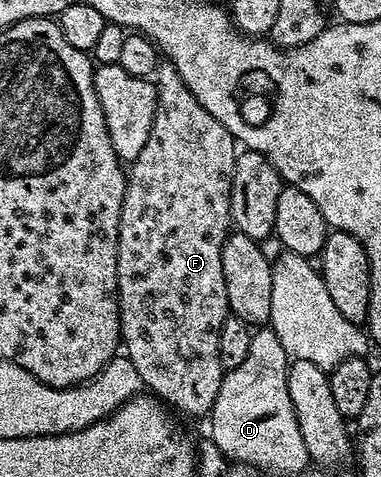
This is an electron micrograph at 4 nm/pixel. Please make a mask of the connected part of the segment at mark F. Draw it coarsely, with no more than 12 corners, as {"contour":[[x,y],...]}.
{"contour":[[173,64],[128,165],[121,344],[205,418],[239,148]]}

